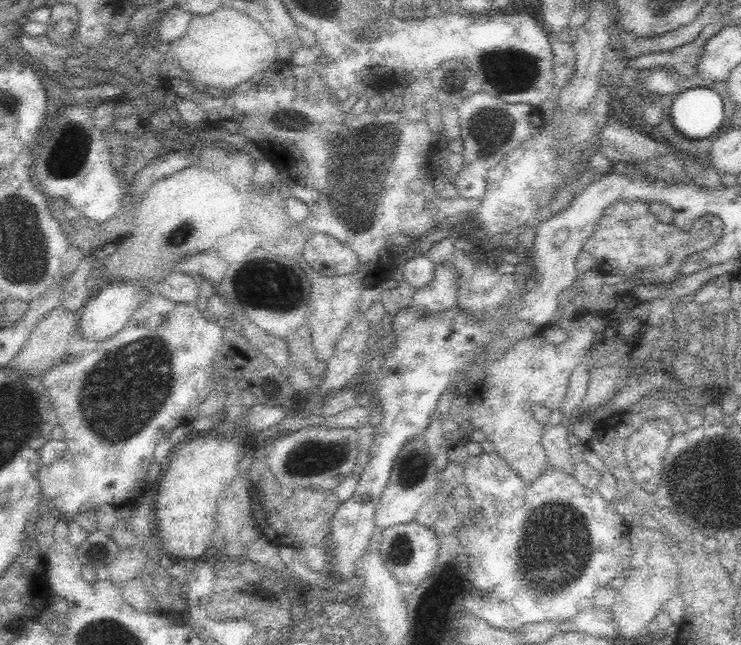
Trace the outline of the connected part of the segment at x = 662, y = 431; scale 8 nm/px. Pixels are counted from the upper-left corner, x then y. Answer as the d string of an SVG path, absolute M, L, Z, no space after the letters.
M647 419L628 437L625 456L636 486L656 490L662 478L662 462L674 436L668 419Z

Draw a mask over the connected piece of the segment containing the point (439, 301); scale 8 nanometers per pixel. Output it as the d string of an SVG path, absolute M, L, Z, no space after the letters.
M449 261L436 264L434 278L415 290L410 307L425 316L434 316L444 310L457 309L455 269Z

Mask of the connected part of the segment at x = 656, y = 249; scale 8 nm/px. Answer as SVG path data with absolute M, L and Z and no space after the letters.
M640 200L612 201L605 209L583 250L592 254L598 262L598 272L610 280L629 279L631 274L636 274L639 282L674 282L680 265L692 254L716 244L724 229L722 220L713 215L698 218L688 231L674 224L666 225L652 215L647 202Z

